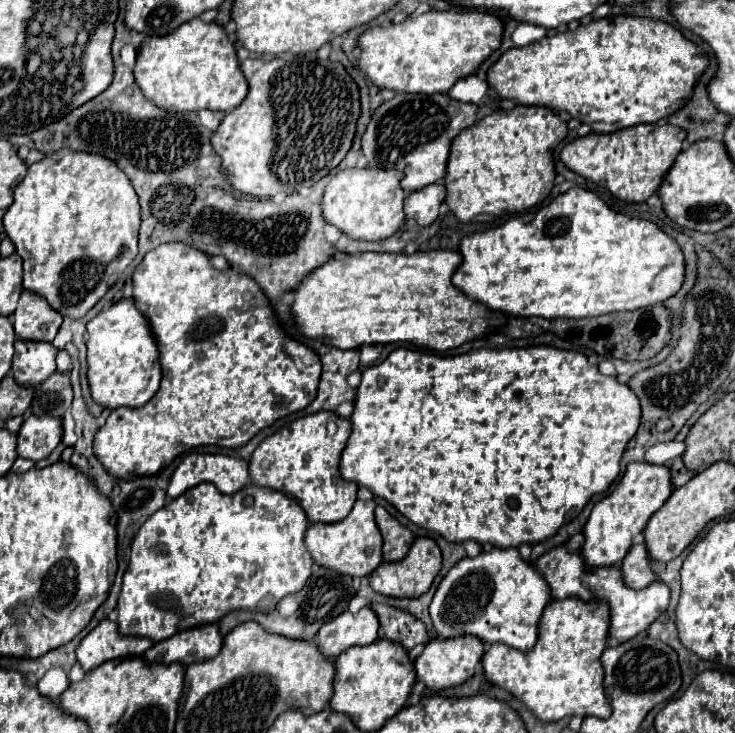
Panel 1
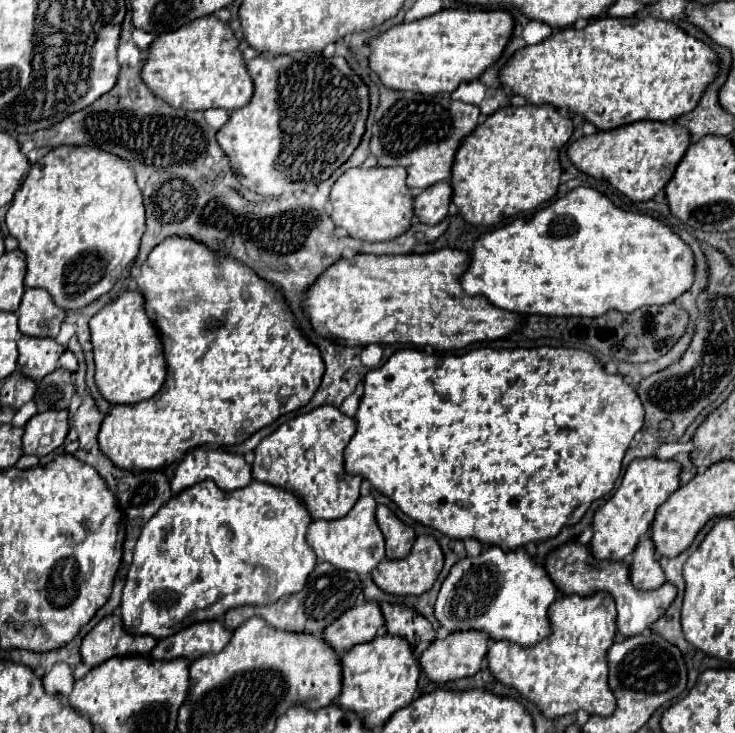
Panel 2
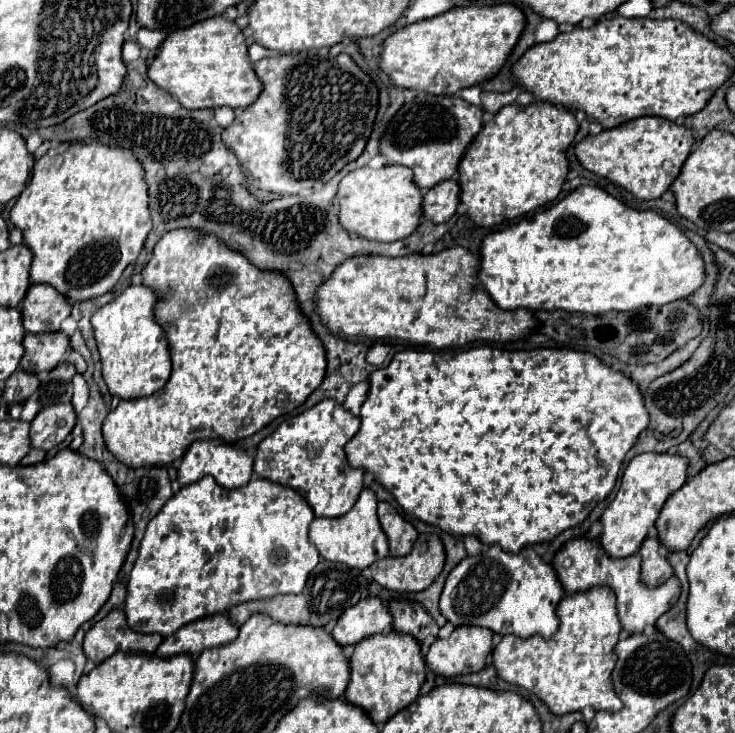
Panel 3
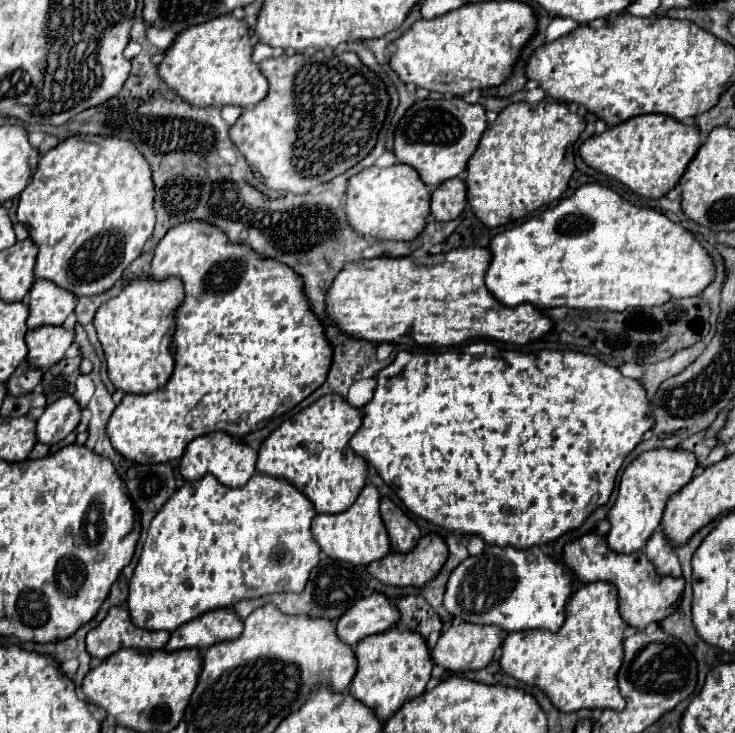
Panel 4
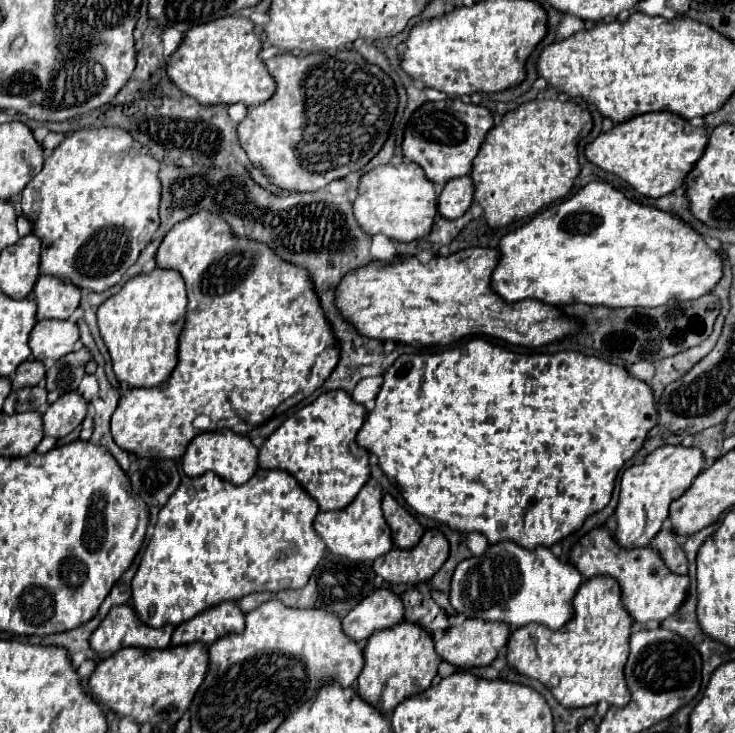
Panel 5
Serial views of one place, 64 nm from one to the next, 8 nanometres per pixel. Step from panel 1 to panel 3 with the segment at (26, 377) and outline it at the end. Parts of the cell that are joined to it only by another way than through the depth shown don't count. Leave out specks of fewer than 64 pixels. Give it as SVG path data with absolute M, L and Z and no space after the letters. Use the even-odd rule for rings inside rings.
M64 332L56 334L26 334L22 340L24 356L22 368L30 374L46 374L56 364L62 362L68 350L68 336Z

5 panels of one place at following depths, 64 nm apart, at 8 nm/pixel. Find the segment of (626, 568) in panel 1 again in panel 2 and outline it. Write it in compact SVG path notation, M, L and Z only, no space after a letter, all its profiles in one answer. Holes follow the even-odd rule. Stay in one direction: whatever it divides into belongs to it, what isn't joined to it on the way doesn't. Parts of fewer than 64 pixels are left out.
M644 536L632 552L630 582L636 590L654 590L664 584L664 572L658 566L658 558L648 536Z

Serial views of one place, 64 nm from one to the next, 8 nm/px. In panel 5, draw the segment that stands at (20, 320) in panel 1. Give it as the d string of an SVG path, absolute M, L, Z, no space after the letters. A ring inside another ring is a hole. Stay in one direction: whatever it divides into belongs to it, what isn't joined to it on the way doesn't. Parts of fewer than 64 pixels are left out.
M40 276L32 298L36 300L36 320L66 320L80 304L80 290L54 276Z

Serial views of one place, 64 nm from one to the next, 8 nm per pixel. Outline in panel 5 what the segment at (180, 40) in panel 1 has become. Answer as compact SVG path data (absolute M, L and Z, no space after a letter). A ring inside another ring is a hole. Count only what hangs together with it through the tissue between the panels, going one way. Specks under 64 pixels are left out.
M224 16L200 26L194 26L186 32L184 40L180 42L178 50L168 58L166 74L168 78L186 94L198 100L200 104L236 104L242 102L246 106L256 106L266 102L274 94L274 80L268 74L264 62L258 58L260 52L260 36L254 32L254 24L248 18L238 16Z

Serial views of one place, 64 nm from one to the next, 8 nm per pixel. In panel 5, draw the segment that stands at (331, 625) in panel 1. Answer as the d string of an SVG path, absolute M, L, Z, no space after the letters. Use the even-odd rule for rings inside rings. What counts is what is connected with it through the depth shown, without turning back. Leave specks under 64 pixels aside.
M376 590L372 596L364 598L352 612L342 618L342 630L350 640L362 644L376 630L396 626L404 620L402 600L390 590Z

